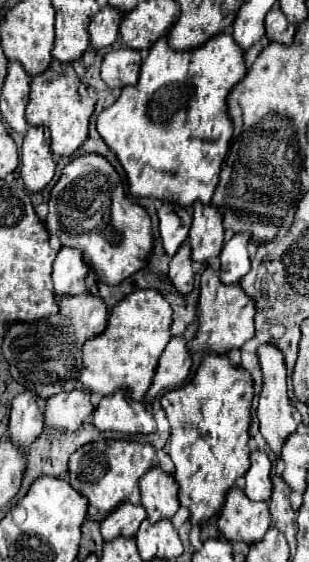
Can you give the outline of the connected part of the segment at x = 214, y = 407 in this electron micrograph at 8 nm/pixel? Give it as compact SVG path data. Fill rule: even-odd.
M205 356L193 380L169 390L161 406L171 424L169 456L175 464L179 502L191 512L191 524L201 524L223 506L225 494L249 468L249 422L253 402L253 378L227 356Z

